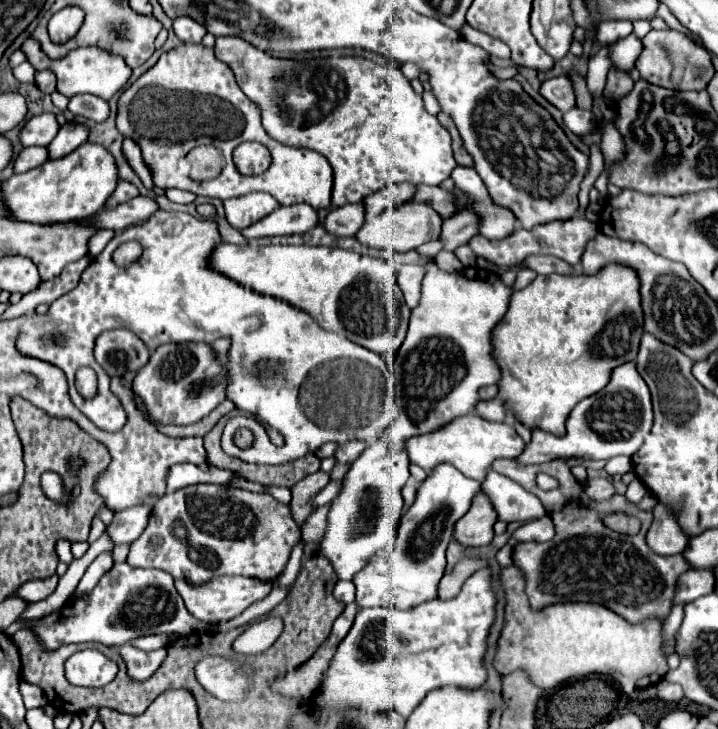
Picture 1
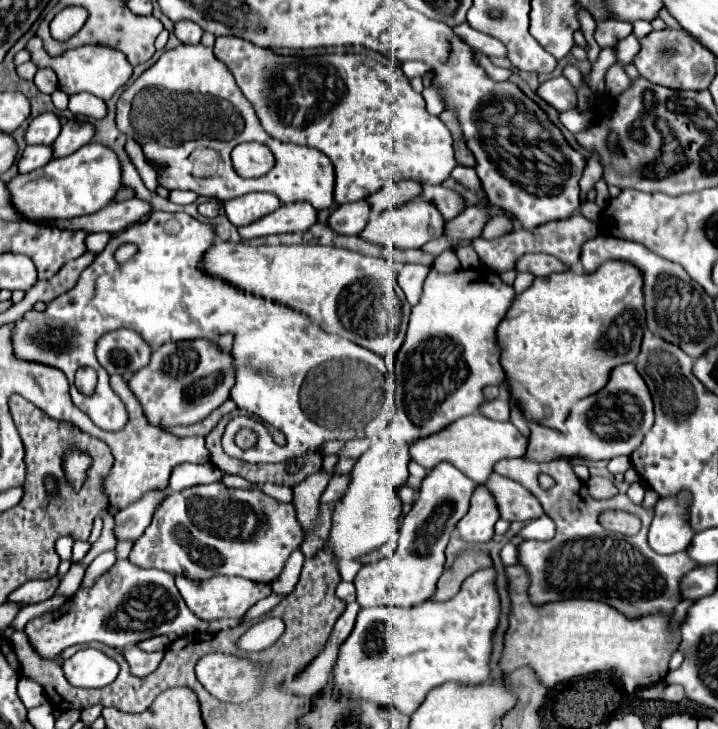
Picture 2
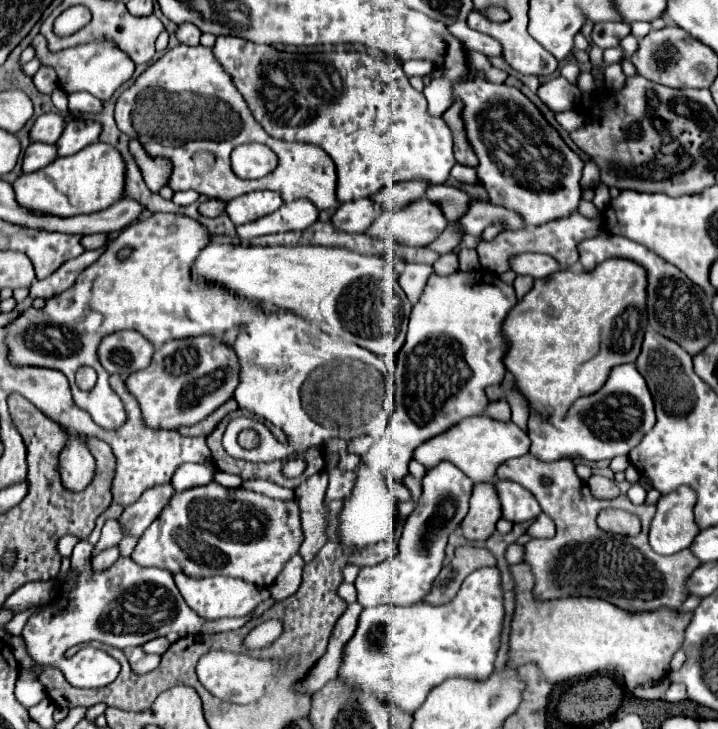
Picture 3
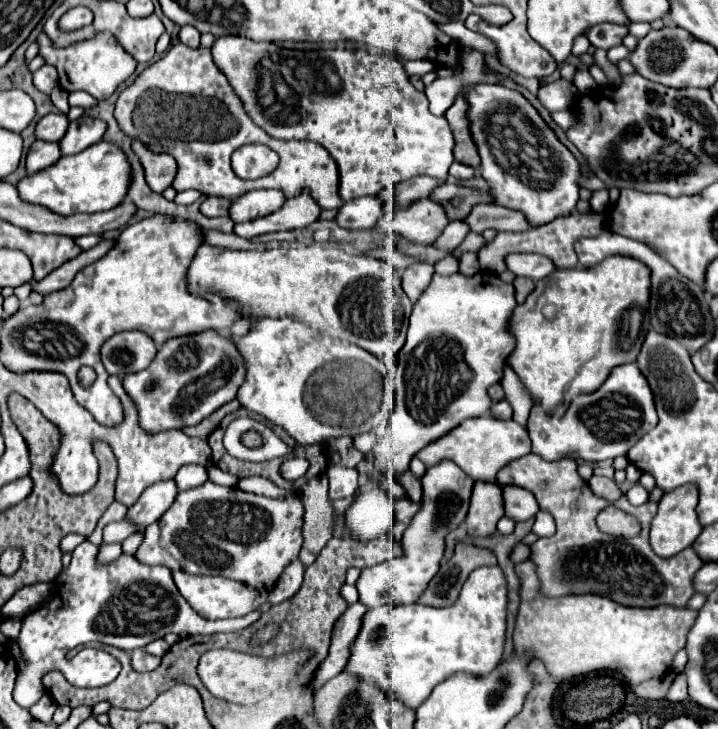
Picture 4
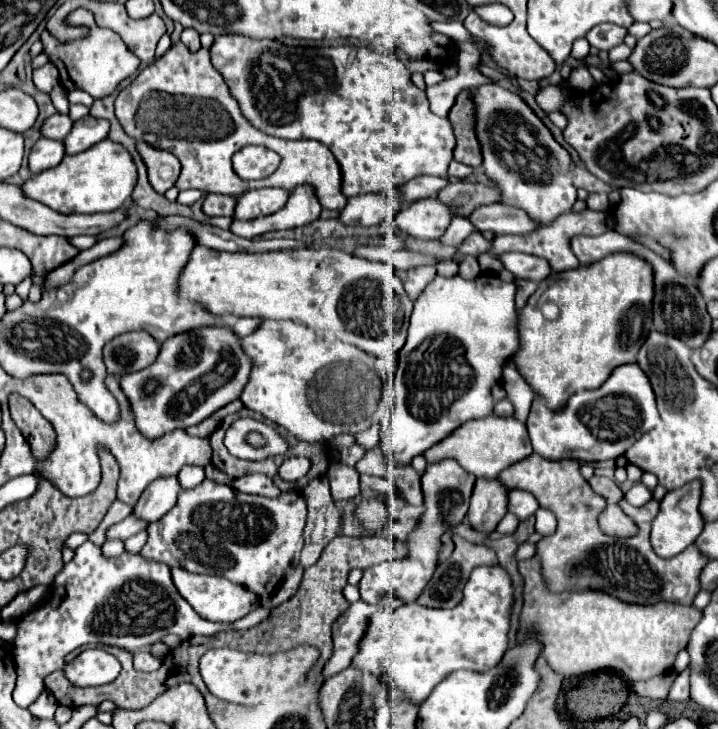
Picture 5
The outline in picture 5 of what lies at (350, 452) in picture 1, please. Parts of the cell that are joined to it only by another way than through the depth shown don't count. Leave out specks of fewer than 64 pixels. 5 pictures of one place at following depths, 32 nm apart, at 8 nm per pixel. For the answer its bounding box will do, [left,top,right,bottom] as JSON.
[356,426,378,450]

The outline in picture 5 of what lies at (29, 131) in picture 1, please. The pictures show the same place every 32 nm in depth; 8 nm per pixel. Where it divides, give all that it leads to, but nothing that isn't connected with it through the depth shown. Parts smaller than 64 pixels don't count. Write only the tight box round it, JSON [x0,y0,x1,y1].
[40,114,72,140]

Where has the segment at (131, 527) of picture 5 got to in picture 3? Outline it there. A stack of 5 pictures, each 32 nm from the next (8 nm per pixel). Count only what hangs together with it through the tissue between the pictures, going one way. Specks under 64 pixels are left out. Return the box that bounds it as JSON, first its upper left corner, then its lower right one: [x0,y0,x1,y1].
[92,520,122,556]

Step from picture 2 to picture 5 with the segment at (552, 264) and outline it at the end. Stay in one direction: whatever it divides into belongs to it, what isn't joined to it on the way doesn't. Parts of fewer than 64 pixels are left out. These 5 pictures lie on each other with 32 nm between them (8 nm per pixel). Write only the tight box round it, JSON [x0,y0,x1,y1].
[502,252,552,282]

